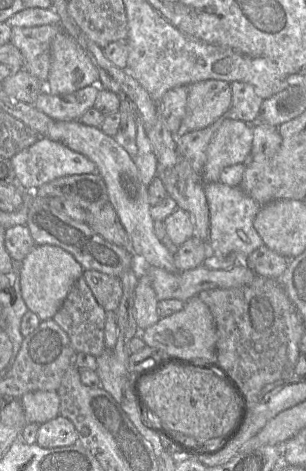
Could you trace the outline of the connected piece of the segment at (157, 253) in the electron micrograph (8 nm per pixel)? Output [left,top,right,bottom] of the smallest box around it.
[47,121,179,273]

